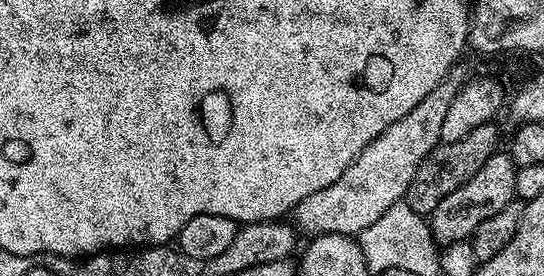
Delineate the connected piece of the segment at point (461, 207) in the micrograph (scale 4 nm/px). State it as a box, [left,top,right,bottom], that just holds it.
[431,151,517,247]

